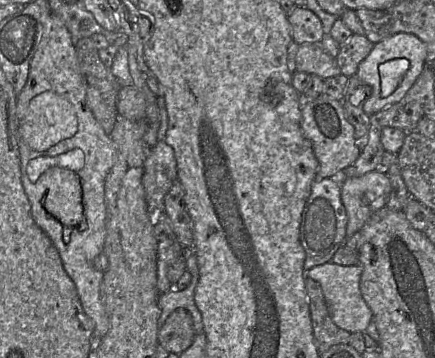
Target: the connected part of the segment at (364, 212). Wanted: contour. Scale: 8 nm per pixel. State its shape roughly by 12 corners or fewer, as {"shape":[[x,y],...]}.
{"shape":[[380,171],[342,179],[346,239],[386,206],[390,179]]}

